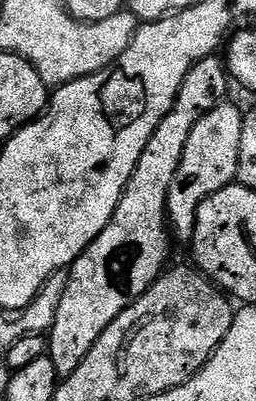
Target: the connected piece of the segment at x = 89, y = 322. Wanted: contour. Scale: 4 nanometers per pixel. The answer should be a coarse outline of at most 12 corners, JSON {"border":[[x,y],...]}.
{"border":[[190,68],[110,224],[73,260],[46,338],[57,379],[169,265],[168,193],[194,124],[229,97]]}

